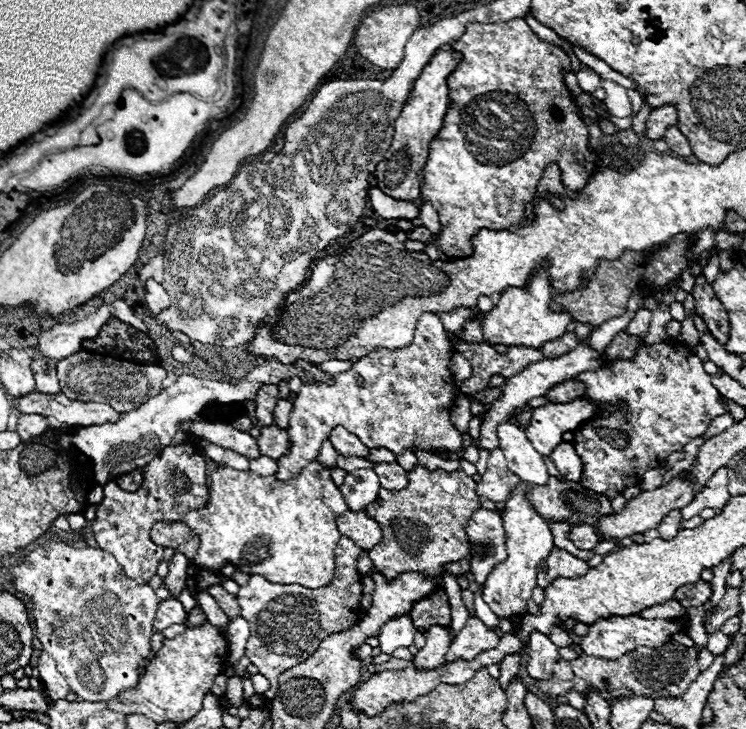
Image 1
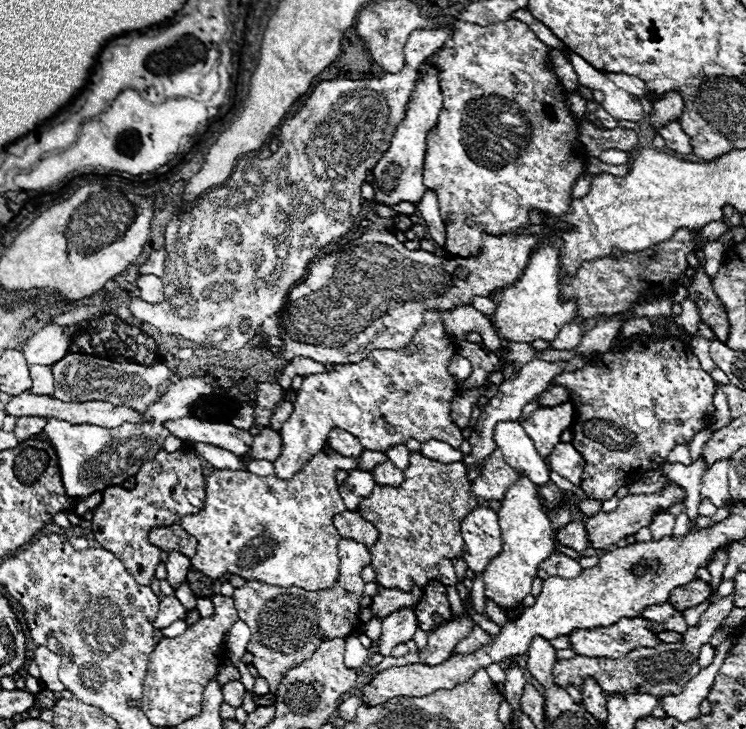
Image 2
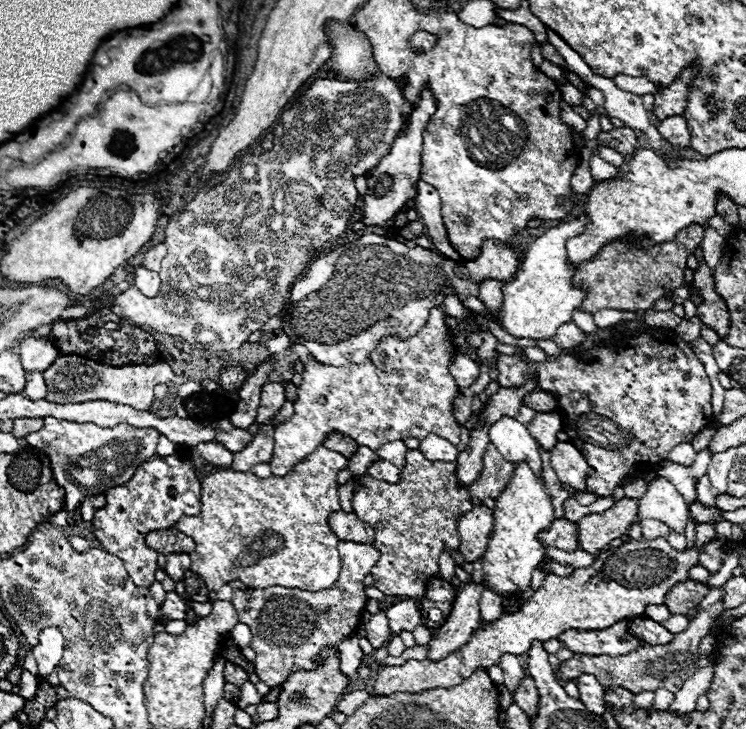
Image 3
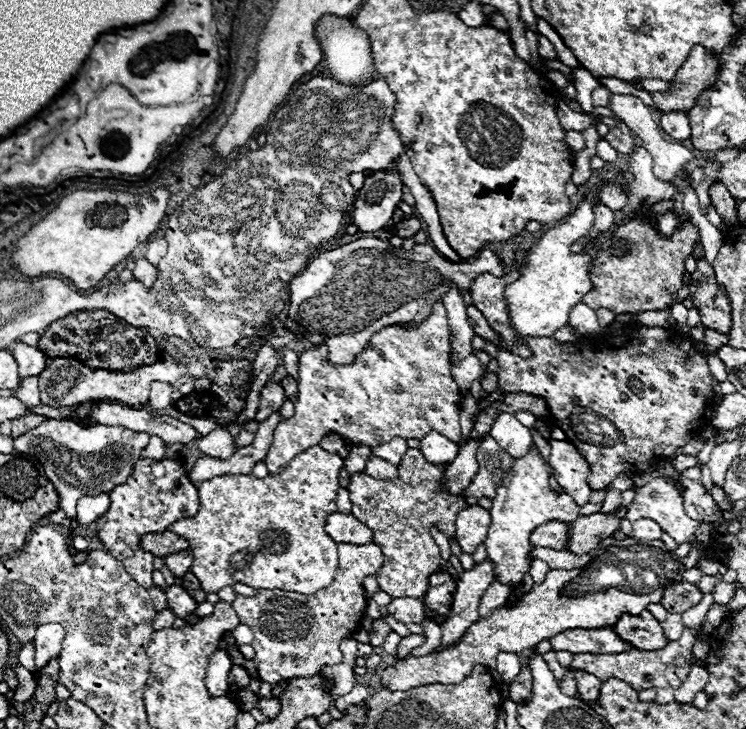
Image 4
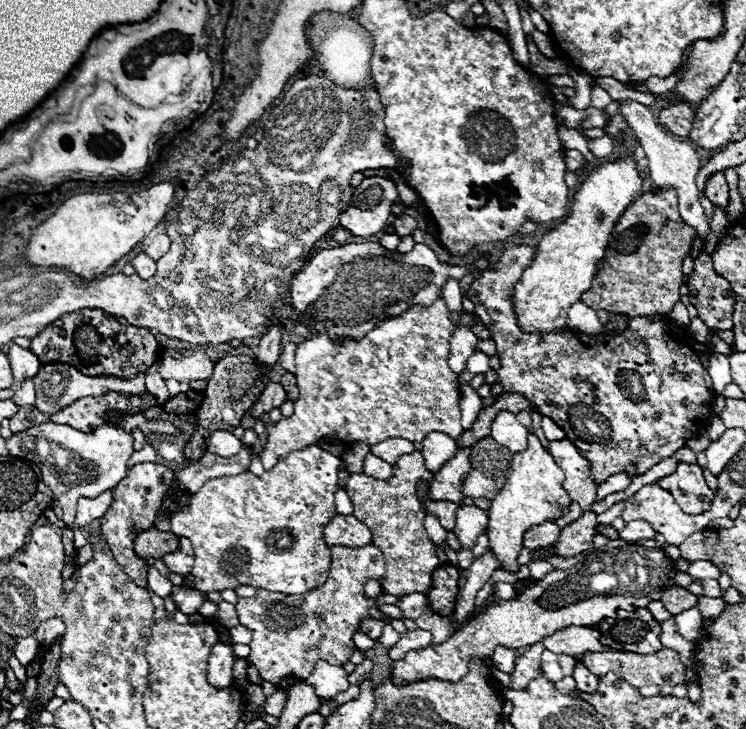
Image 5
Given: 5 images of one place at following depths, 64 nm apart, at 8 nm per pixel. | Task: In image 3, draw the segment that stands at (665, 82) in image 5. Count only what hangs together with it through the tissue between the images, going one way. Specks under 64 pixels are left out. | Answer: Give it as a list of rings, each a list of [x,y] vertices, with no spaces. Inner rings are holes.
[[[618,74],[614,78],[614,84],[626,92],[632,92],[632,94],[654,94],[658,92],[658,86],[654,86],[650,80],[646,78],[634,78],[634,76],[626,76],[626,74]]]

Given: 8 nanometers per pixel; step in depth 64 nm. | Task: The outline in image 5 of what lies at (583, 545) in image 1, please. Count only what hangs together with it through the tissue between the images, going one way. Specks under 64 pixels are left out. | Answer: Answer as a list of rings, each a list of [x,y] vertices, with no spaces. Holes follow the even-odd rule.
[[[544,522],[542,526],[534,526],[526,532],[524,546],[526,548],[550,548],[558,542],[560,536],[560,526],[554,522]]]

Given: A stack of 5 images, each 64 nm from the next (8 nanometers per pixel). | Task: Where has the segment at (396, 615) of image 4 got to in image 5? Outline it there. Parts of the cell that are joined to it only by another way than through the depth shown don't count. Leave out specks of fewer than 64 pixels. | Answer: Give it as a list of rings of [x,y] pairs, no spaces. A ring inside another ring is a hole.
[[[410,594],[410,596],[404,596],[400,602],[396,602],[396,606],[402,610],[404,618],[418,620],[422,612],[428,608],[428,600],[426,600],[426,594]]]

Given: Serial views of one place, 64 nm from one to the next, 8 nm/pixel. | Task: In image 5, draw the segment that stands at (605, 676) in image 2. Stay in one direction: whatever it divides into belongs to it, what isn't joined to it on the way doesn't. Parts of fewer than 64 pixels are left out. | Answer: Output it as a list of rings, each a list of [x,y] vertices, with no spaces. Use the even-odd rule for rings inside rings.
[[[662,648],[654,654],[634,654],[634,652],[586,652],[578,658],[592,674],[606,676],[608,672],[614,672],[618,678],[624,678],[636,688],[654,684],[654,686],[678,686],[686,678],[686,666],[680,662],[678,650],[674,648]]]

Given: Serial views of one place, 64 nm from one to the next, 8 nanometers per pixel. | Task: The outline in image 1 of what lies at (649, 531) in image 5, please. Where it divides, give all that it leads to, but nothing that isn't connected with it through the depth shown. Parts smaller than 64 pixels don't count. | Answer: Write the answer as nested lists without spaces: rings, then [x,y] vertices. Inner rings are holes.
[[[672,510],[672,512],[664,518],[664,522],[658,526],[660,538],[664,538],[664,540],[674,538],[674,536],[678,534],[678,530],[680,530],[680,522],[682,522],[682,512],[680,512],[680,510]]]

